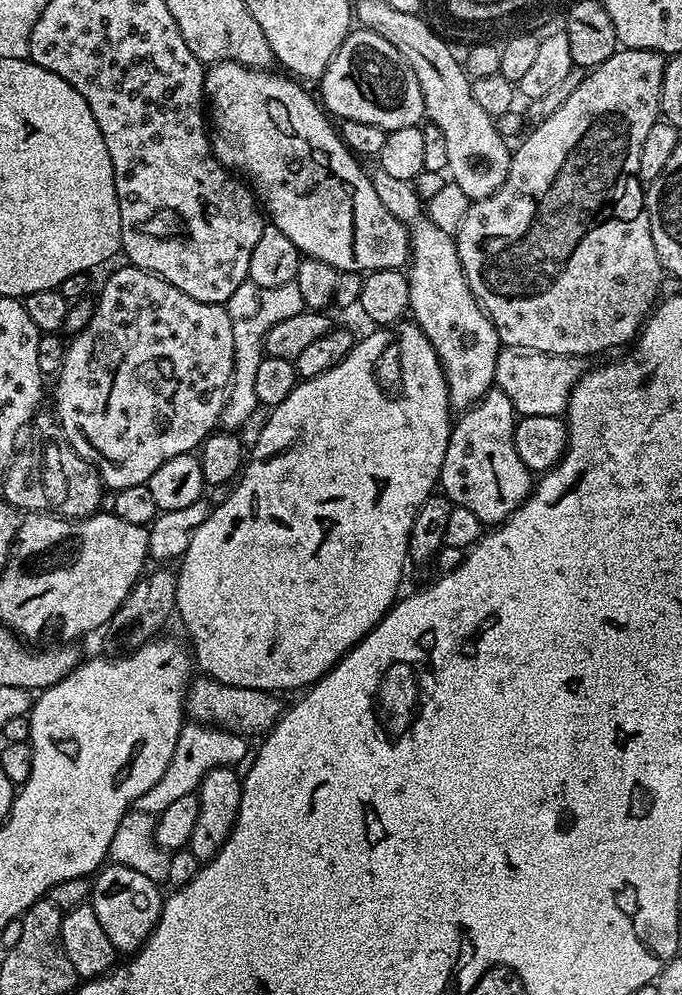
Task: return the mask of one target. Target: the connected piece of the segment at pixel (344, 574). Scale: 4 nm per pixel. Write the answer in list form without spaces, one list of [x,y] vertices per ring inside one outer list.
[[[397,322],[387,326],[377,327],[376,332],[372,332],[369,336],[361,335],[356,341],[356,345],[350,350],[350,354],[346,354],[346,358],[342,358],[342,362],[338,362],[338,366],[334,366],[330,370],[326,370],[326,374],[318,374],[308,379],[301,379],[296,385],[296,389],[290,394],[290,398],[286,398],[286,402],[282,402],[274,409],[267,413],[268,421],[260,428],[260,433],[256,436],[256,445],[251,445],[250,459],[245,463],[238,479],[235,481],[232,493],[211,509],[209,517],[196,530],[193,537],[190,538],[189,548],[179,561],[178,575],[176,577],[176,612],[178,620],[184,623],[184,628],[188,631],[188,636],[192,639],[190,643],[191,651],[194,653],[195,663],[198,665],[199,671],[205,676],[211,676],[212,679],[229,684],[230,686],[238,686],[239,688],[262,688],[265,690],[280,690],[276,688],[300,688],[307,689],[309,686],[322,679],[332,667],[344,655],[357,644],[366,634],[370,634],[370,630],[374,630],[374,626],[378,626],[378,622],[388,611],[392,609],[398,597],[401,595],[400,579],[404,576],[404,564],[409,563],[408,556],[408,539],[410,538],[411,527],[414,526],[416,511],[427,502],[428,497],[437,491],[440,483],[440,471],[442,470],[442,458],[446,458],[446,446],[448,439],[452,436],[452,426],[454,423],[454,412],[448,402],[448,387],[446,386],[446,378],[444,377],[444,367],[440,365],[438,354],[434,350],[434,346],[430,346],[430,338],[426,338],[426,334],[422,334],[422,330],[414,322]]]

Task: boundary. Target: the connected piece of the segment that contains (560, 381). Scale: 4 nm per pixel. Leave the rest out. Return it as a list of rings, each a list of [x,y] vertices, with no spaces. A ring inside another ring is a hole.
[[[501,347],[495,362],[495,387],[500,388],[511,400],[520,416],[560,416],[567,411],[569,396],[583,376],[586,365],[579,356],[527,353],[519,348]]]

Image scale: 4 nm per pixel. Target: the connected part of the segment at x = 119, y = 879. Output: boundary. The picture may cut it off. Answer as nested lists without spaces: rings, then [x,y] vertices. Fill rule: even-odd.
[[[116,863],[105,865],[94,877],[90,886],[90,903],[92,909],[98,917],[98,922],[102,925],[110,944],[114,946],[117,953],[127,954],[139,951],[141,945],[148,939],[152,933],[154,925],[160,917],[163,908],[163,895],[160,896],[159,885],[150,880],[148,876],[144,876],[141,872],[137,872],[134,868],[126,867]]]

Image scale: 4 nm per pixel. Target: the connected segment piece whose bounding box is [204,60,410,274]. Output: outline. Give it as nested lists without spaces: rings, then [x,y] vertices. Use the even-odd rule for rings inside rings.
[[[223,60],[222,62],[211,65],[211,67],[205,71],[204,95],[206,97],[207,107],[210,109],[212,153],[218,158],[220,164],[223,164],[224,167],[229,170],[235,169],[235,171],[255,189],[259,199],[262,201],[263,207],[266,209],[267,219],[275,228],[282,230],[282,234],[286,234],[286,238],[290,238],[290,242],[294,242],[294,246],[300,253],[307,257],[307,259],[326,262],[330,266],[334,266],[339,273],[358,272],[367,274],[369,272],[377,272],[378,270],[386,270],[387,268],[403,269],[410,260],[407,226],[402,222],[398,222],[398,218],[394,218],[394,214],[390,214],[390,210],[386,210],[386,206],[382,206],[382,201],[379,200],[371,179],[366,175],[366,172],[364,176],[363,170],[360,169],[361,161],[357,159],[353,153],[348,151],[348,147],[344,145],[344,141],[340,139],[339,135],[320,136],[320,119],[326,116],[326,112],[318,103],[317,97],[313,95],[313,93],[312,97],[311,94],[304,89],[307,87],[305,87],[303,83],[297,82],[287,75],[284,76],[275,76],[272,70],[247,68],[238,62],[230,62],[229,60]]]

